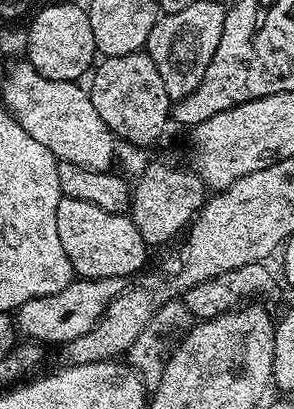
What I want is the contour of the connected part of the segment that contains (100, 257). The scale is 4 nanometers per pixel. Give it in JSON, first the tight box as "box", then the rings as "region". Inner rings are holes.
{"box":[57,198,149,280],"region":[[[77,198],[60,200],[57,206],[57,238],[61,238],[61,246],[69,258],[72,273],[84,280],[131,276],[134,272],[142,270],[149,252],[148,244],[141,238],[137,226],[133,226],[130,215],[118,216],[101,210],[101,206],[93,206],[93,202],[81,202]]]}

